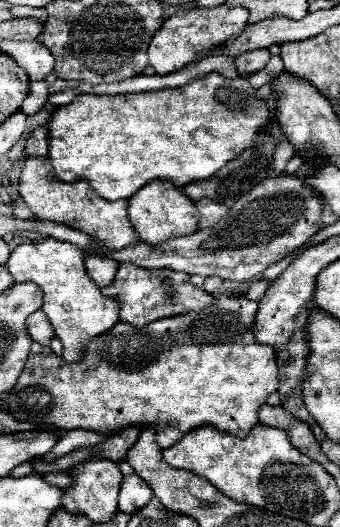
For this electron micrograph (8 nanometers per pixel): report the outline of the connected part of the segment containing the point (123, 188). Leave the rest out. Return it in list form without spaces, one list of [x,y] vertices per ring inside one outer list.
[[[217,72],[213,74],[207,74],[203,78],[197,78],[193,80],[191,84],[187,86],[181,86],[181,88],[169,88],[169,90],[157,90],[157,92],[141,92],[141,94],[119,94],[119,96],[95,96],[95,94],[79,94],[69,106],[61,106],[61,108],[55,108],[47,126],[49,126],[49,160],[53,164],[53,170],[55,170],[55,176],[63,182],[75,182],[75,180],[87,180],[91,184],[91,188],[103,196],[105,200],[129,200],[139,188],[143,188],[145,184],[153,182],[153,180],[163,180],[163,182],[173,182],[175,188],[183,188],[185,184],[191,184],[191,182],[199,182],[199,180],[207,180],[209,176],[213,176],[219,168],[223,168],[227,162],[231,162],[233,158],[241,156],[247,148],[253,148],[255,144],[259,144],[259,136],[263,134],[265,126],[269,124],[269,116],[271,116],[271,110],[269,106],[265,104],[265,98],[257,96],[257,88],[253,88],[245,78],[225,78]]]

